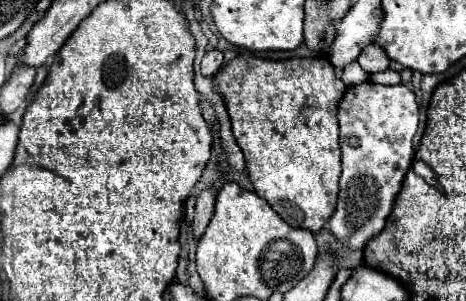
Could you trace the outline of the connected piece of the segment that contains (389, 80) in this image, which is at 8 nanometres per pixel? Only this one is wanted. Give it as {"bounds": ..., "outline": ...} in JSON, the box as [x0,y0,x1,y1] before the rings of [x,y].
{"bounds":[371,70,401,84],"outline":[[[383,70],[383,72],[377,72],[377,74],[371,74],[371,80],[381,82],[381,84],[399,84],[401,76],[395,70]]]}

